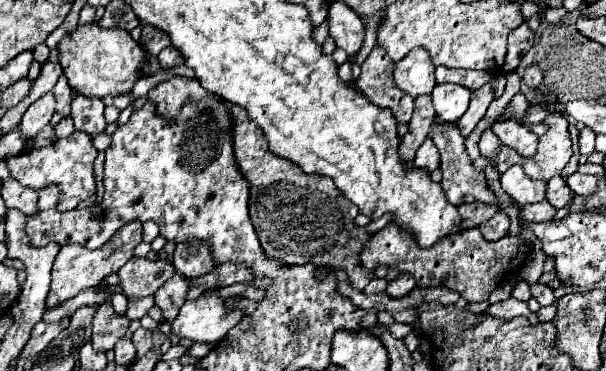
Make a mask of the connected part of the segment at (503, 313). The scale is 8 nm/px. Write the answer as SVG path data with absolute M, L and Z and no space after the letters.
M513 297L490 305L484 313L504 320L511 320L519 315L523 315L528 318L532 325L539 323L537 314L529 310L527 303Z

